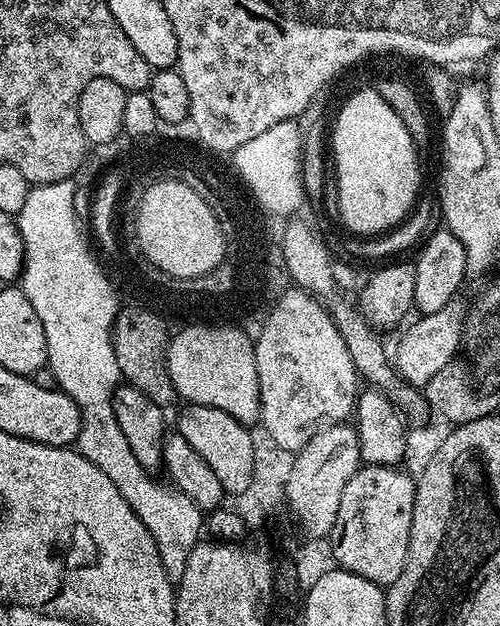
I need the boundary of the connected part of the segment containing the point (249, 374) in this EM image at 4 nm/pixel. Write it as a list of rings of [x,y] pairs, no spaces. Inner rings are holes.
[[[183,326],[168,340],[168,368],[170,381],[174,381],[177,396],[185,404],[197,403],[222,409],[237,421],[252,425],[260,419],[260,386],[258,385],[258,365],[255,364],[256,349],[253,336],[239,331],[236,327],[195,327]]]

